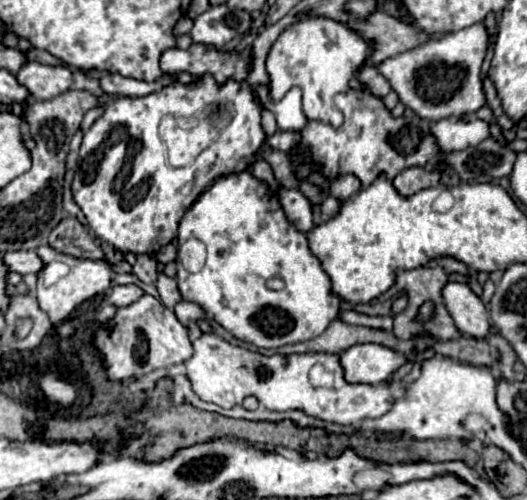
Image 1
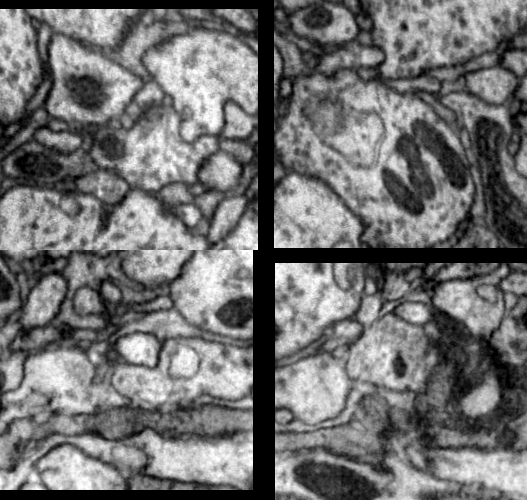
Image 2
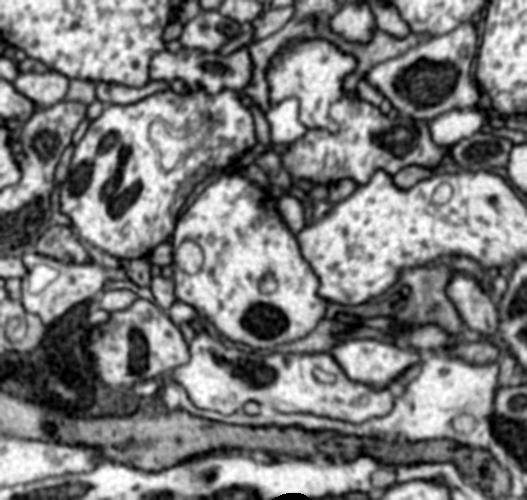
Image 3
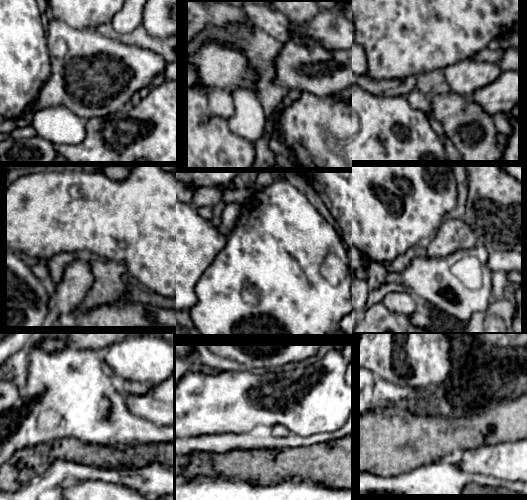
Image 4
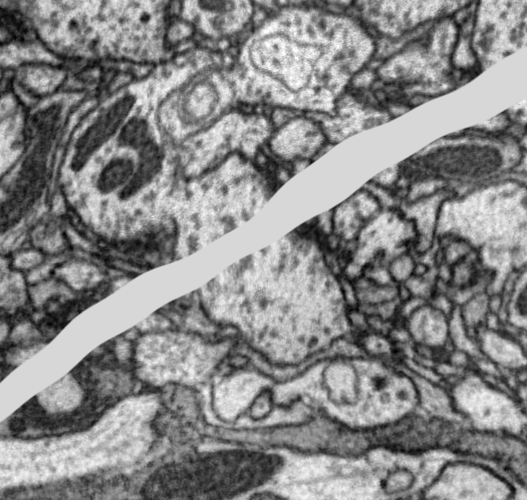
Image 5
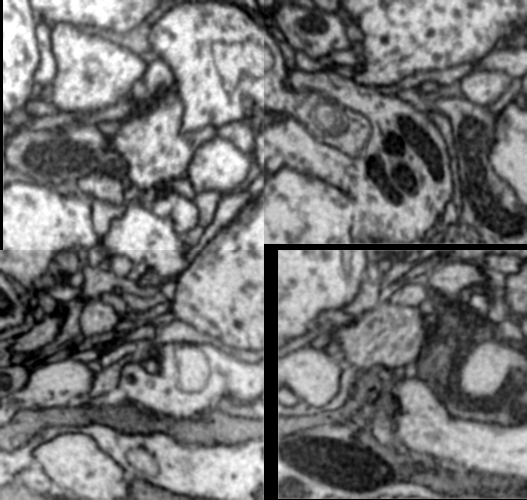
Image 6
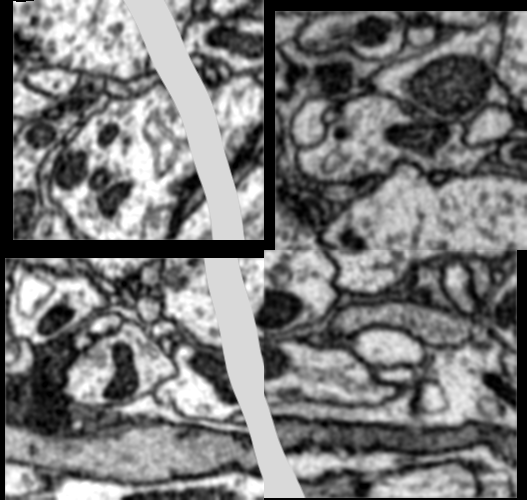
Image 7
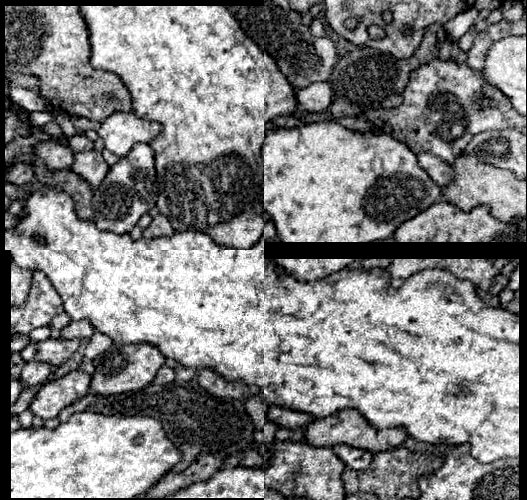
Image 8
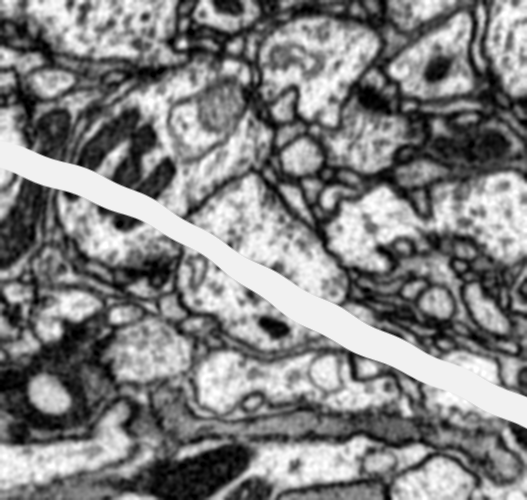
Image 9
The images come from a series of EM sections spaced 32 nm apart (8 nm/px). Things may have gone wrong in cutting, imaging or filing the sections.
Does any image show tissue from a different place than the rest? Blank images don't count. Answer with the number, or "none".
8

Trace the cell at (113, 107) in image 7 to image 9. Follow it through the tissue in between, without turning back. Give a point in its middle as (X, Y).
(129, 179)

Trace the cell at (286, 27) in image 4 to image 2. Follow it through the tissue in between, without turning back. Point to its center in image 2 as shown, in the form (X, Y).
(238, 15)

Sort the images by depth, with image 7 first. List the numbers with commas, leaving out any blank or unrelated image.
7, 4, 3, 1, 2, 9, 6, 5

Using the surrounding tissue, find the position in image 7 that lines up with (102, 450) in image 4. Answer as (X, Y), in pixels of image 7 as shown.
(440, 431)

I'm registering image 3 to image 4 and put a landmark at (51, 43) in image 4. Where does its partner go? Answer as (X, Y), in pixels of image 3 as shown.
(474, 44)

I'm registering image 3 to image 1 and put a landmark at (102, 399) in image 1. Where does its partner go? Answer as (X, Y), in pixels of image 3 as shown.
(104, 400)

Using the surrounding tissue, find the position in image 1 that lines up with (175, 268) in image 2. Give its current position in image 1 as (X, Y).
(339, 279)

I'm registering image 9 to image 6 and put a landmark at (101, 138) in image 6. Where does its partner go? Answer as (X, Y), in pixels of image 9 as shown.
(421, 127)

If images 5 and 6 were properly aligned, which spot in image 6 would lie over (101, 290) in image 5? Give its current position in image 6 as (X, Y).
(431, 293)

